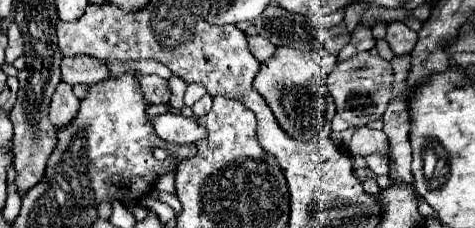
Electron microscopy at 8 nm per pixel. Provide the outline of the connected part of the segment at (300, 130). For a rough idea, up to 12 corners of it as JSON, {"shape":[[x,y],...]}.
{"shape":[[277,47],[253,87],[291,137],[329,137],[325,47]]}

